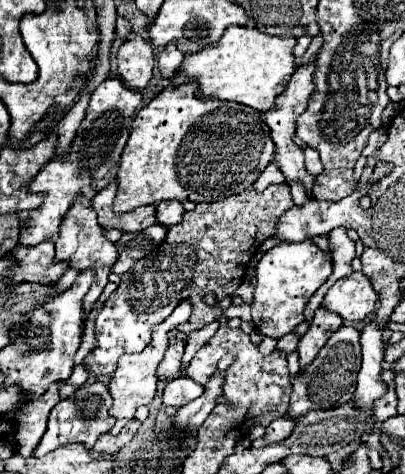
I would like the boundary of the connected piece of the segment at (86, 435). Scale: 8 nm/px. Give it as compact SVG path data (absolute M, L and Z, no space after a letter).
M93 382L93 384L83 384L71 398L61 400L49 416L49 426L47 432L43 434L39 446L35 448L33 456L45 456L47 452L63 446L63 444L71 444L71 442L79 442L83 444L87 450L93 448L93 444L99 440L101 434L109 432L115 424L115 418L109 416L109 406L111 406L111 394L107 392L107 386L101 382Z

